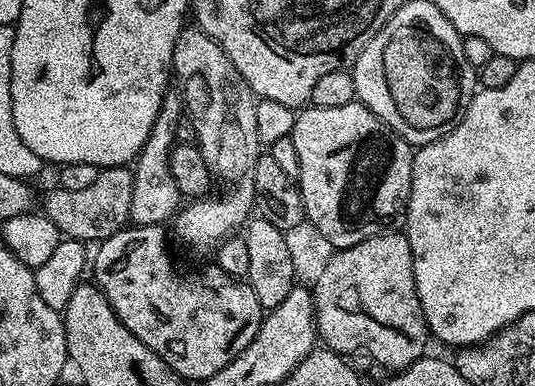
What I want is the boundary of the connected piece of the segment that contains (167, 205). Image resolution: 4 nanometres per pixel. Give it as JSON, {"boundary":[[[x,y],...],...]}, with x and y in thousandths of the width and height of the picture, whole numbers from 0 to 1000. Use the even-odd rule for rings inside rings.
{"boundary":[[[327,233],[312,236],[301,264],[301,285],[293,295],[293,316],[286,316],[286,337],[279,337],[279,358],[271,368],[271,378],[249,417],[252,461],[249,466],[245,570],[254,583],[303,583],[305,570],[318,573],[336,536],[338,500],[331,472],[323,472],[323,440],[316,440],[316,409],[321,383],[331,370],[331,316],[344,308],[344,301],[340,246]]]}

